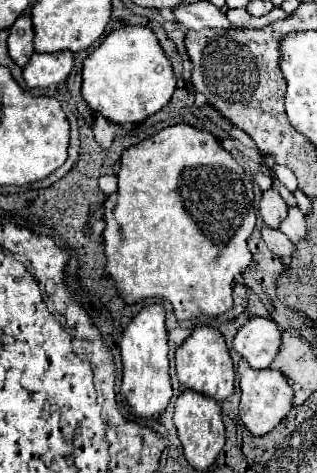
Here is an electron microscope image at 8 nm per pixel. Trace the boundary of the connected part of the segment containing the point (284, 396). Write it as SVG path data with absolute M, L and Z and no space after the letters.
M245 358L237 366L237 374L239 374L239 384L241 384L241 404L239 404L241 420L253 436L265 436L291 412L293 388L279 370L271 370L271 368L255 370L249 366Z

